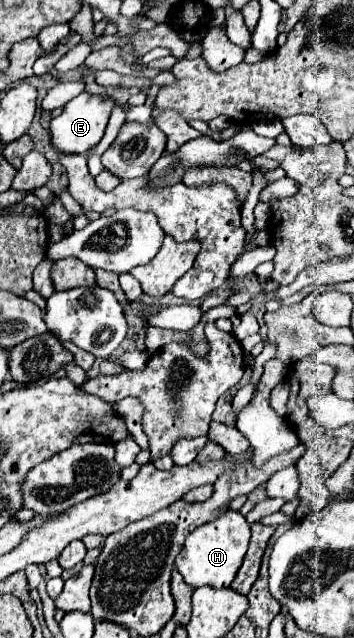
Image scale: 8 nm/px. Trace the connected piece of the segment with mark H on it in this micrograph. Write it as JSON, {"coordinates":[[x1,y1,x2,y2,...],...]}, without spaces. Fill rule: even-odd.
{"coordinates":[[226,510,218,520,196,528,188,538,180,554,176,556,176,570,182,574,184,582,192,588,212,586,212,588,228,588,242,564,250,540,250,524,240,512]]}

